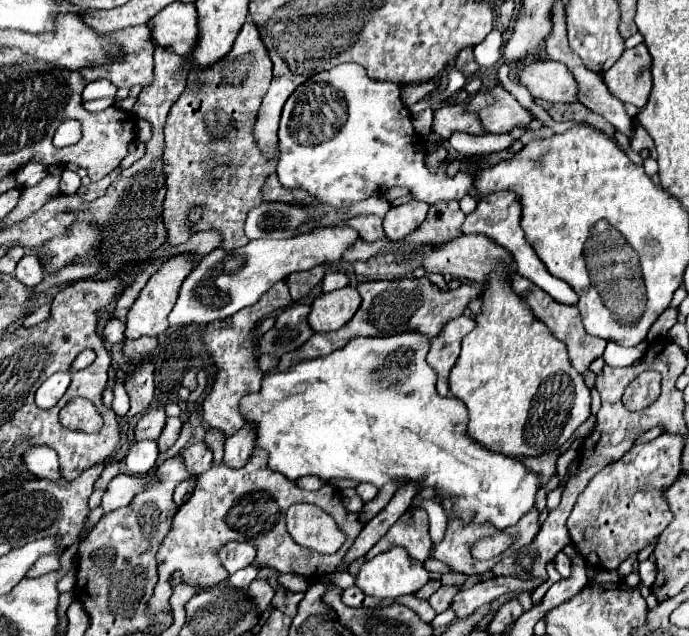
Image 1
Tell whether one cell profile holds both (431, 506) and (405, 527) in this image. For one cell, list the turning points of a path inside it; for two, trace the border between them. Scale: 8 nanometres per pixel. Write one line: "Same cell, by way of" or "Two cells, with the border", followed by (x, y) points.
Two cells, with the border (419, 507), (423, 508), (428, 513), (429, 535), (431, 536), (433, 544)

